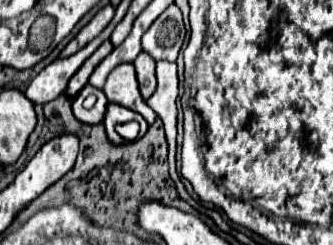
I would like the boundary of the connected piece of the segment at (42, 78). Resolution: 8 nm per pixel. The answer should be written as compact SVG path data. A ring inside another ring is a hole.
M107 28L99 38L95 38L91 44L87 44L85 48L81 48L79 52L75 52L69 58L57 58L53 60L47 68L43 68L27 86L25 94L31 102L35 104L47 104L51 100L55 100L65 88L69 78L81 68L81 64L99 48L99 44L107 38L107 34L111 32L111 28Z

